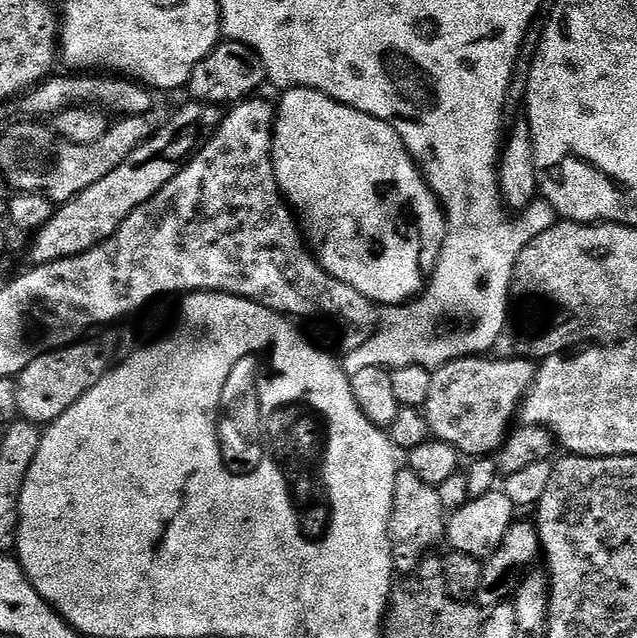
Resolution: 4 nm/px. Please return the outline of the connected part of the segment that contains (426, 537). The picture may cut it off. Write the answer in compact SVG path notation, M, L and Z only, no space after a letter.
M402 468L397 471L390 530L393 569L397 573L412 573L420 559L432 551L440 540L443 541L447 531L447 517L440 491L435 485L422 482L412 469Z

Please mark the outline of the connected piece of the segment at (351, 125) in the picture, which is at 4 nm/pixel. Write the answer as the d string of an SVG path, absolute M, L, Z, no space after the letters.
M289 88L281 96L284 97L281 98L280 104L275 105L276 123L272 131L272 161L280 191L294 209L295 215L302 221L302 228L307 236L306 243L312 255L320 263L321 268L325 268L338 282L358 290L358 294L366 297L373 305L407 305L413 298L421 295L426 284L426 272L424 276L423 270L420 269L420 259L423 258L424 251L431 244L440 246L446 240L446 215L435 192L428 187L424 173L420 171L416 161L405 148L402 138L392 129L392 125L387 124L384 120L374 118L370 114L362 114L353 108L347 108L345 104L331 100L329 96L313 88Z

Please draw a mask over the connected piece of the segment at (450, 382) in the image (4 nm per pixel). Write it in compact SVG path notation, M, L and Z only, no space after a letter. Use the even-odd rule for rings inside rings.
M477 354L474 356L465 356L462 360L451 360L448 364L442 365L441 368L435 369L432 372L432 393L430 394L430 398L428 399L428 403L424 405L422 411L418 408L401 408L400 413L398 414L398 418L394 420L392 423L392 427L390 429L390 435L392 437L393 444L396 445L397 449L400 450L411 450L413 448L417 448L418 446L422 446L427 442L430 438L430 433L435 439L441 440L442 442L446 442L450 446L454 446L457 450L459 450L461 457L468 458L488 458L493 454L499 453L502 448L504 448L506 441L510 435L510 429L513 427L512 419L517 419L518 413L521 411L522 405L524 404L526 397L531 393L532 387L536 382L536 376L538 373L538 368L535 363L531 359L527 358L517 358L518 360L484 360L483 355Z

